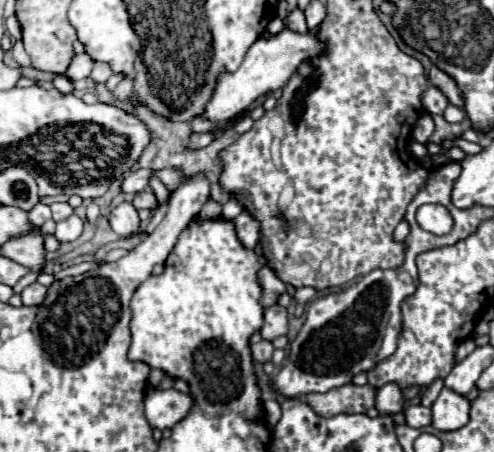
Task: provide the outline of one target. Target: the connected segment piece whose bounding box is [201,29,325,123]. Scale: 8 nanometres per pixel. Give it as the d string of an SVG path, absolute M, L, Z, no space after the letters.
M289 29L281 31L279 35L275 35L273 39L263 39L259 37L247 51L241 67L233 73L223 71L217 75L217 83L213 89L211 99L205 105L205 111L201 113L201 119L213 121L213 123L221 123L221 121L231 121L237 115L245 113L247 107L261 95L267 95L275 89L281 89L289 77L297 71L299 63L307 57L319 55L325 49L325 45L321 41L315 39L313 33L293 33Z

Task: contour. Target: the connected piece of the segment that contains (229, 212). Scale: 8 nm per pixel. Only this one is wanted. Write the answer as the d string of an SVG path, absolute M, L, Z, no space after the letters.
M231 197L225 205L223 205L223 209L221 209L221 219L225 219L225 221L233 221L239 213L241 213L241 205L237 203L237 199L235 197Z

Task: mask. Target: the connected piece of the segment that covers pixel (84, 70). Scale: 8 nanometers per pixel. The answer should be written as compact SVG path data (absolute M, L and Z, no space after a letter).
M81 53L81 55L75 55L69 69L67 69L67 77L71 81L79 81L79 79L85 79L89 77L91 69L93 69L93 59L87 55L87 53Z

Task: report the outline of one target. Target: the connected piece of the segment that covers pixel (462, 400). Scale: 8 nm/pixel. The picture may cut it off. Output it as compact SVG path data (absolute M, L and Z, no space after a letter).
M443 387L441 395L433 403L433 427L439 431L455 431L469 421L469 399Z

